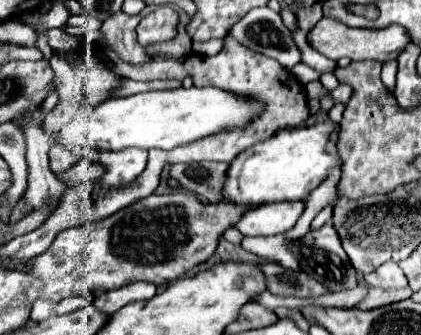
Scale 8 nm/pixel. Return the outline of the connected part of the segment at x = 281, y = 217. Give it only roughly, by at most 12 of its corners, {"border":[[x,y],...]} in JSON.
{"border":[[273,202],[249,210],[235,228],[243,236],[287,232],[303,202]]}

